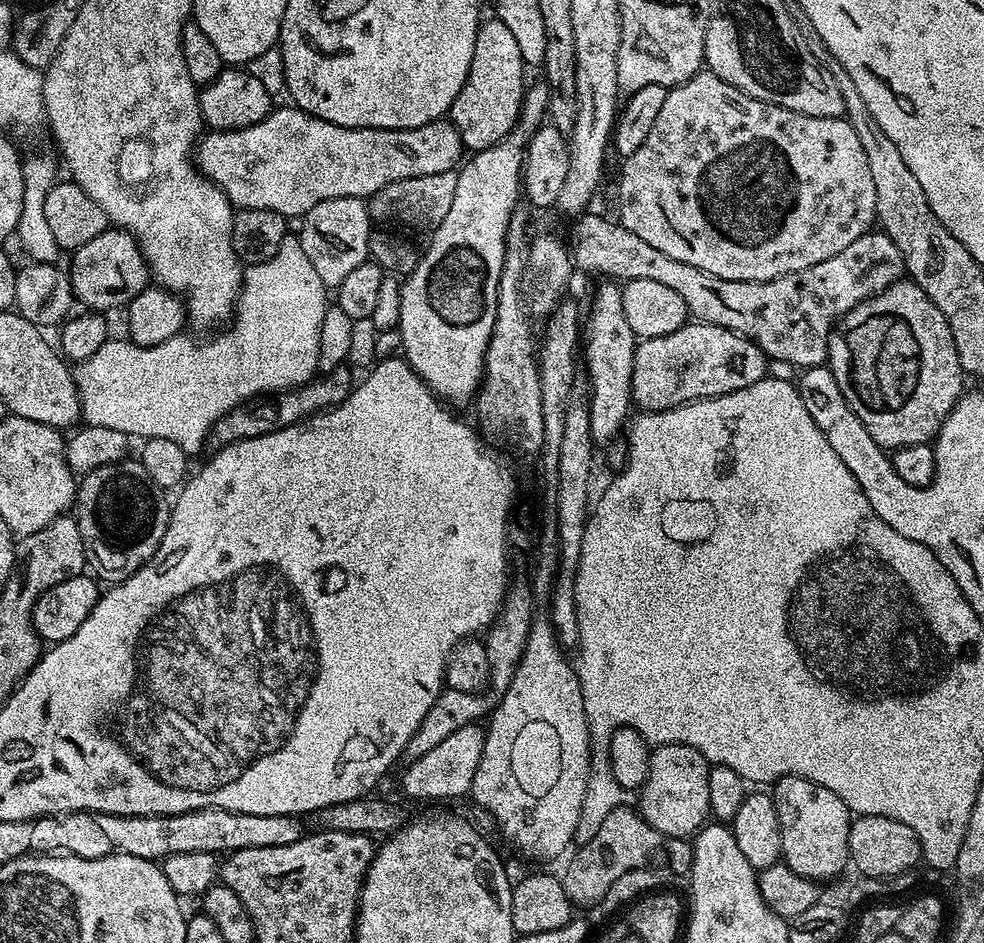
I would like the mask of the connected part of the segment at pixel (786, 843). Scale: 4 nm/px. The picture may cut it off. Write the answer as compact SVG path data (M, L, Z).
M784 776L771 785L770 795L774 810L778 810L778 826L782 834L783 863L794 870L803 880L825 882L836 876L850 864L848 839L853 817L847 806L826 786L818 786L810 778Z

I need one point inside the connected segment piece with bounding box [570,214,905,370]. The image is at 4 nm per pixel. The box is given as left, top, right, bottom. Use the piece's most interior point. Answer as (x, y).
(791, 318)

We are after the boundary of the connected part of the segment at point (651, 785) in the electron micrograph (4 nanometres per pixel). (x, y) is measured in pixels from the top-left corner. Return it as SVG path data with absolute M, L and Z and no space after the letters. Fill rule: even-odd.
M657 744L651 749L651 754L646 782L638 790L640 815L664 838L695 837L710 816L708 759L698 754L694 746L681 744Z

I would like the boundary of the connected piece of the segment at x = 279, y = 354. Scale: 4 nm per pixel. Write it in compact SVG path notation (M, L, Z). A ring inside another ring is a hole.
M288 235L282 246L278 246L274 258L249 264L243 269L234 315L227 327L220 330L225 332L217 331L212 334L217 336L209 340L195 340L189 334L181 334L166 338L166 342L158 342L158 346L138 346L127 338L109 338L95 354L90 354L90 358L79 361L74 375L83 423L122 430L122 434L130 438L166 438L178 442L184 452L195 454L200 447L205 447L214 422L230 410L257 398L287 392L289 388L301 388L317 375L319 335L326 307L324 292L326 286L322 278L318 278L310 258L306 258L299 235Z

